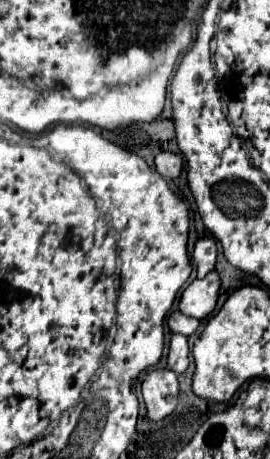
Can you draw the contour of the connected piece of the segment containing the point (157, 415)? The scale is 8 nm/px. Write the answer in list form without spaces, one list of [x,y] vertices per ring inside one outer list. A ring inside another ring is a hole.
[[[169,368],[151,370],[145,374],[141,382],[141,392],[147,406],[147,416],[157,422],[167,414],[171,414],[177,406],[179,398],[177,374]]]

